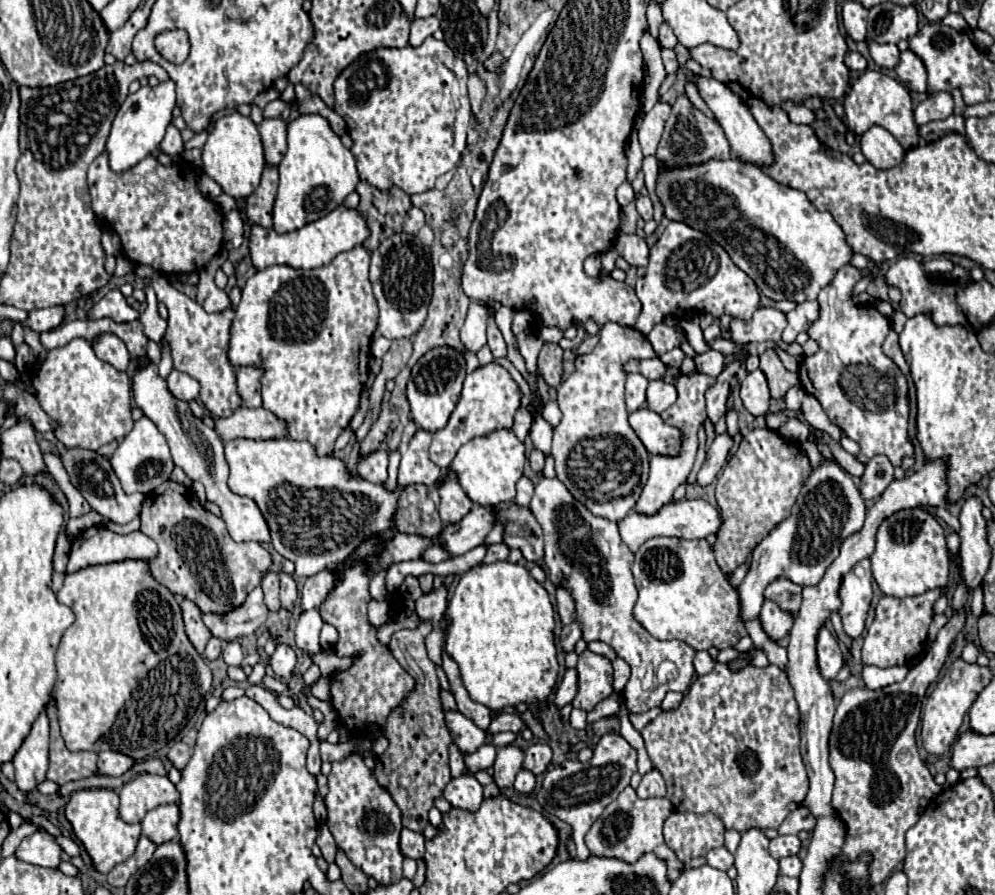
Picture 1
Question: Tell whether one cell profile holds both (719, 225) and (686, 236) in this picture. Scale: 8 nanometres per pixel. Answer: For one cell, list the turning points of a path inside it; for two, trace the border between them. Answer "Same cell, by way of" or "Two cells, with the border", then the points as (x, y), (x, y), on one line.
Two cells, with the border (671, 221), (685, 222), (689, 227), (701, 230), (709, 235), (709, 237), (712, 237), (713, 241), (716, 241), (727, 251), (733, 263), (746, 273)

